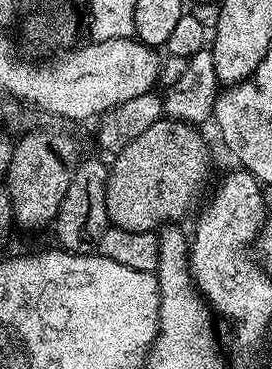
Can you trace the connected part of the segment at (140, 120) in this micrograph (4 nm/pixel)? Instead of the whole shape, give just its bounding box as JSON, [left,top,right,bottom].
[97,48,219,152]

